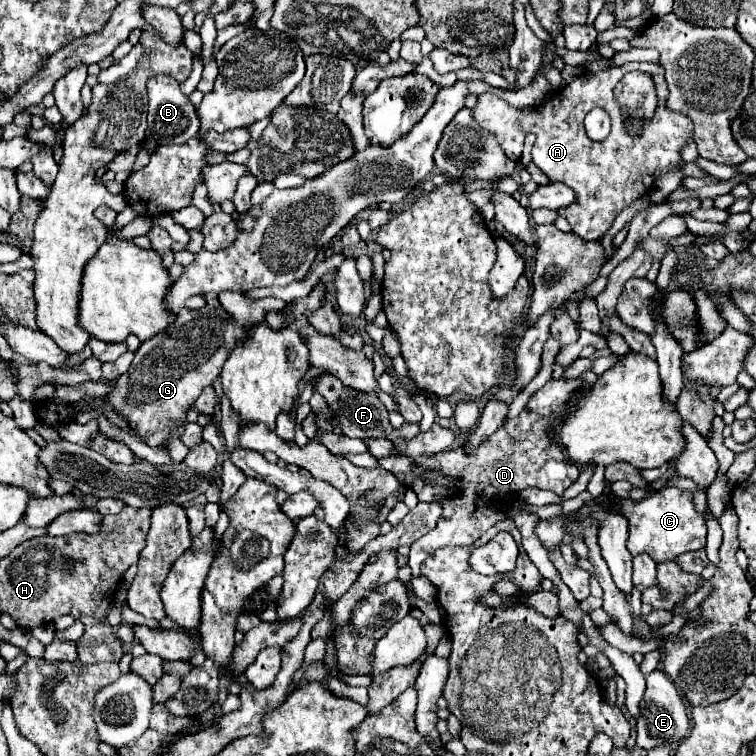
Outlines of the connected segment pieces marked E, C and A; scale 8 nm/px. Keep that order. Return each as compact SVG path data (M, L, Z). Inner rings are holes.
M654 670L652 674L646 674L646 692L640 702L640 716L636 724L636 744L646 750L660 744L676 746L684 736L688 736L688 730L690 730L690 718L670 678L662 670Z
M662 488L656 494L640 500L640 502L632 502L632 500L620 500L618 496L596 496L592 506L586 508L594 508L594 516L598 520L600 526L600 518L604 518L604 506L608 506L608 502L616 502L616 506L620 506L630 522L630 538L628 538L628 550L630 554L650 554L652 560L656 562L664 562L664 560L674 560L676 556L690 552L690 550L700 550L706 546L706 522L704 518L694 510L692 498L688 492L682 492L678 488Z
M630 62L596 74L584 70L566 86L554 90L542 104L534 106L528 116L522 116L518 108L506 104L502 98L490 96L490 92L482 92L478 94L478 102L472 108L472 116L480 128L494 134L496 142L508 158L519 160L526 133L536 134L536 142L532 146L532 162L550 178L550 182L562 182L568 188L576 190L574 202L566 208L560 208L558 216L566 218L572 226L572 232L576 232L580 238L596 240L610 230L614 218L626 206L630 206L636 198L644 196L654 186L656 178L668 172L676 172L672 168L684 164L680 158L680 146L692 140L692 124L688 124L688 118L684 118L684 114L666 108L666 96L668 88L664 80L664 68L660 64ZM634 70L652 76L658 94L658 108L654 116L642 124L640 134L632 138L626 128L626 114L614 98L614 86L625 74ZM596 106L604 108L612 120L612 130L602 142L590 140L582 124L584 116Z

